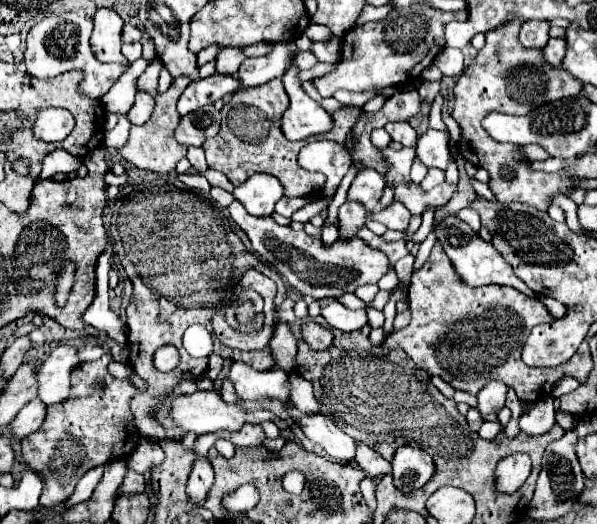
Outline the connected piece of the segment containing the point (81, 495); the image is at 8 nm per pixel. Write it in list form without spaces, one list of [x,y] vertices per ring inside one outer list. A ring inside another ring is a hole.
[[[102,465],[102,467],[96,467],[96,469],[90,469],[90,471],[78,481],[78,485],[76,485],[74,493],[70,495],[70,499],[64,501],[64,507],[76,505],[76,503],[80,503],[80,501],[86,501],[86,499],[92,495],[92,491],[96,489],[96,485],[100,483],[102,473],[104,473],[104,465]]]

